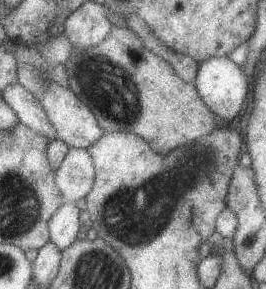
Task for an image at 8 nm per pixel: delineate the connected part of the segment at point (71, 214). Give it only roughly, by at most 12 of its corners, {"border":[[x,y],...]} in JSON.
{"border":[[66,203],[50,220],[50,242],[64,252],[82,231],[81,211]]}

